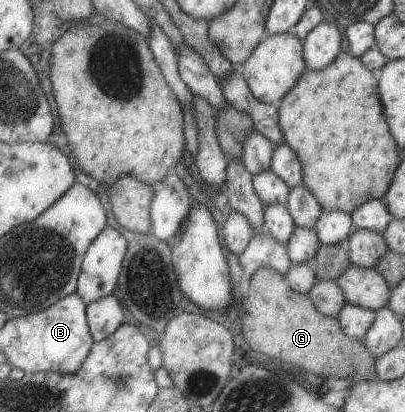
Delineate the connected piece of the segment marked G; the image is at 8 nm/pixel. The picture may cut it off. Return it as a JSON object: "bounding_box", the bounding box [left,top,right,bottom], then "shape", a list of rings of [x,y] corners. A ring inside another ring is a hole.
{"bounding_box":[239,266,376,382],"shape":[[[261,266],[253,272],[248,285],[247,298],[241,301],[241,304],[244,306],[242,312],[239,312],[241,313],[241,331],[253,351],[259,351],[267,357],[281,359],[285,365],[295,365],[307,373],[313,373],[325,379],[337,377],[337,379],[346,379],[351,382],[362,382],[376,378],[374,357],[362,340],[347,337],[342,332],[337,319],[319,313],[307,294],[291,291],[285,277],[274,269]]]}

